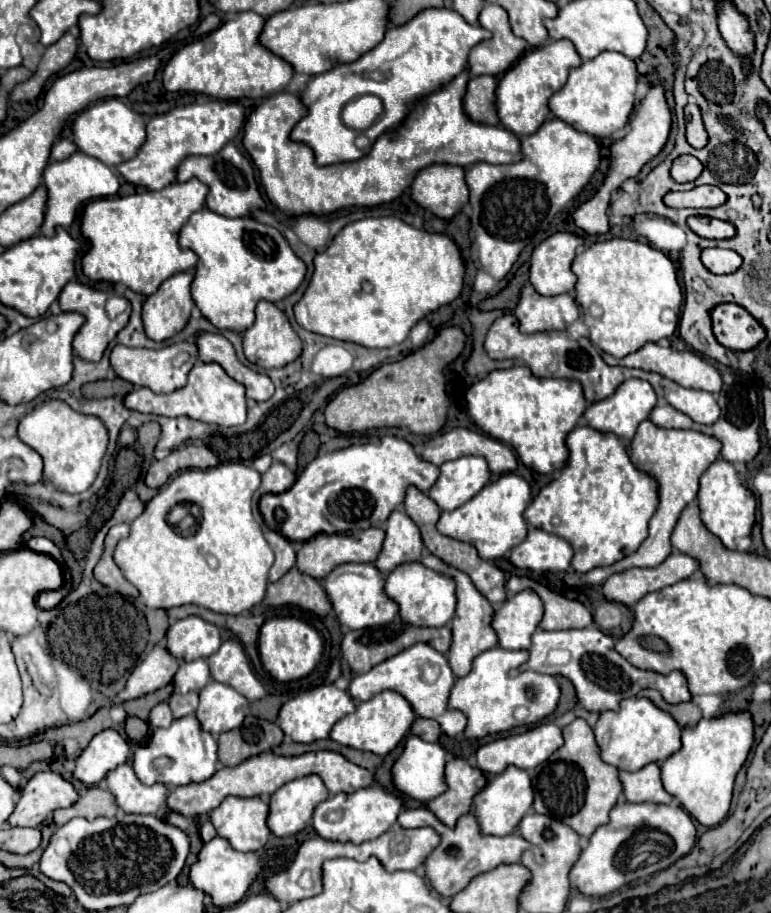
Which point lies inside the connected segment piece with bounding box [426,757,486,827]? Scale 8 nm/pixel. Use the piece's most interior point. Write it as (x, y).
(464, 781)

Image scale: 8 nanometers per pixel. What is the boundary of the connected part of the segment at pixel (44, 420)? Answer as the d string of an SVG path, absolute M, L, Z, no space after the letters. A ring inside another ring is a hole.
M58 399L24 415L18 423L18 437L42 457L44 479L64 493L82 493L94 483L108 445L108 431L98 417L76 413Z

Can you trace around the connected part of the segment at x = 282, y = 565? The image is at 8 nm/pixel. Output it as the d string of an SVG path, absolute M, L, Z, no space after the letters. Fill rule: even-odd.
M258 509L254 511L254 517L256 517L256 521L260 523L266 541L270 543L270 547L272 547L272 551L274 551L274 555L276 555L276 561L274 561L274 565L272 565L272 569L270 569L270 575L268 575L268 579L274 583L274 581L278 581L284 573L288 573L288 569L296 563L296 553L294 553L294 549L292 549L292 545L290 545L290 541L288 541L286 537L282 537L276 529L270 529L270 527L264 523L264 519L258 515Z

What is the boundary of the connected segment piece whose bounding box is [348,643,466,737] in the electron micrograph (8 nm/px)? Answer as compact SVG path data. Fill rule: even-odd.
M416 643L416 645L400 651L398 655L394 655L394 657L378 663L368 673L362 673L362 675L354 677L352 683L350 683L350 687L348 687L348 693L350 693L350 697L354 701L368 701L372 695L382 693L384 689L396 691L396 693L400 693L412 705L412 709L414 709L414 713L418 717L428 717L428 719L438 721L440 723L440 729L446 735L454 737L454 735L458 735L458 733L464 731L466 717L460 711L450 711L448 709L448 695L450 695L452 685L454 685L454 675L452 675L452 669L448 667L446 657L442 653L438 653L436 649L432 649L430 645L426 645L426 643ZM428 661L440 665L440 671L442 671L440 677L436 679L436 683L432 683L432 685L430 683L424 683L420 679L420 667L424 663L428 663Z

